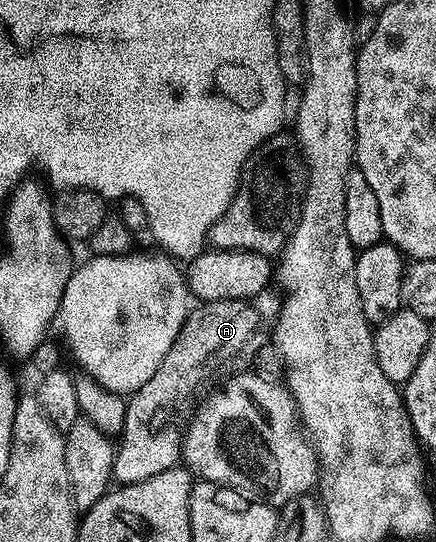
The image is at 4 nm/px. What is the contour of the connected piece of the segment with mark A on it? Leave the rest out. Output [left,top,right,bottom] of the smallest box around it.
[112,290,281,484]

